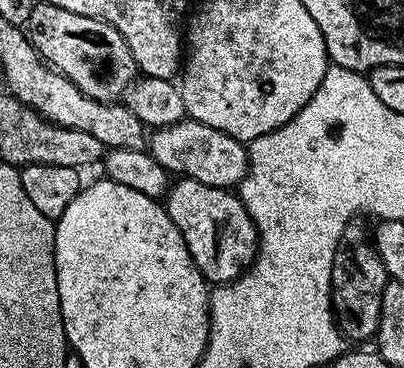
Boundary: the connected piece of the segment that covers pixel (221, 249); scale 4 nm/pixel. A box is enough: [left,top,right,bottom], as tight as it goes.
[165,176,259,286]

